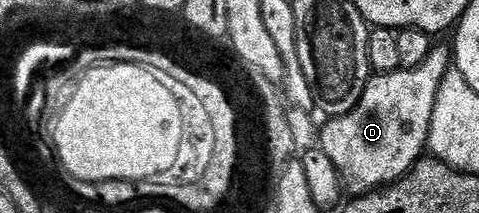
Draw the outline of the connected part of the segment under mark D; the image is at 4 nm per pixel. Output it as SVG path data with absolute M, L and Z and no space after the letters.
M422 65L422 71L420 67L415 69L399 69L397 73L384 73L381 75L371 76L370 82L364 87L364 95L358 98L364 109L362 113L356 115L356 110L352 110L352 115L348 115L348 119L343 117L331 117L325 123L326 126L322 129L322 141L320 141L320 148L324 151L324 155L328 155L328 159L332 161L338 176L341 177L345 192L350 195L365 195L375 192L387 185L393 185L402 180L419 161L423 160L424 154L427 152L428 146L426 140L430 134L430 124L432 123L432 111L436 107L436 95L440 91L440 85L436 83L426 83L426 68Z

